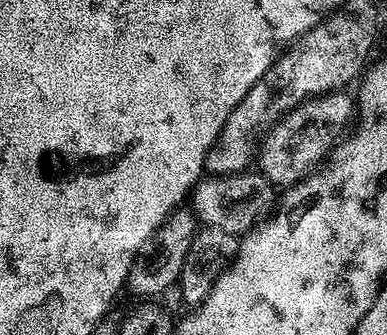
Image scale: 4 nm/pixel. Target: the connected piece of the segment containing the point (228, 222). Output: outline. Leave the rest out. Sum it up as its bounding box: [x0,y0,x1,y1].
[192,170,276,237]

